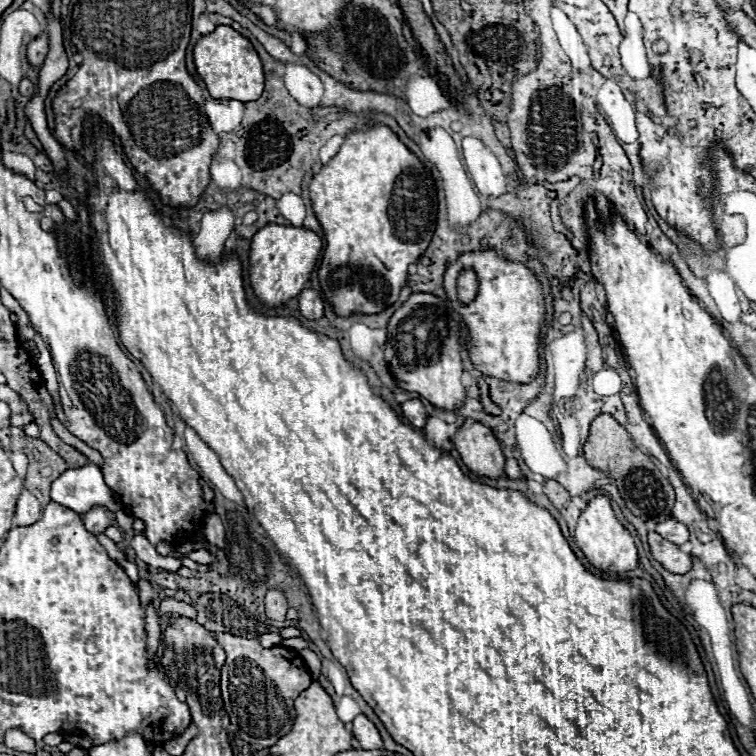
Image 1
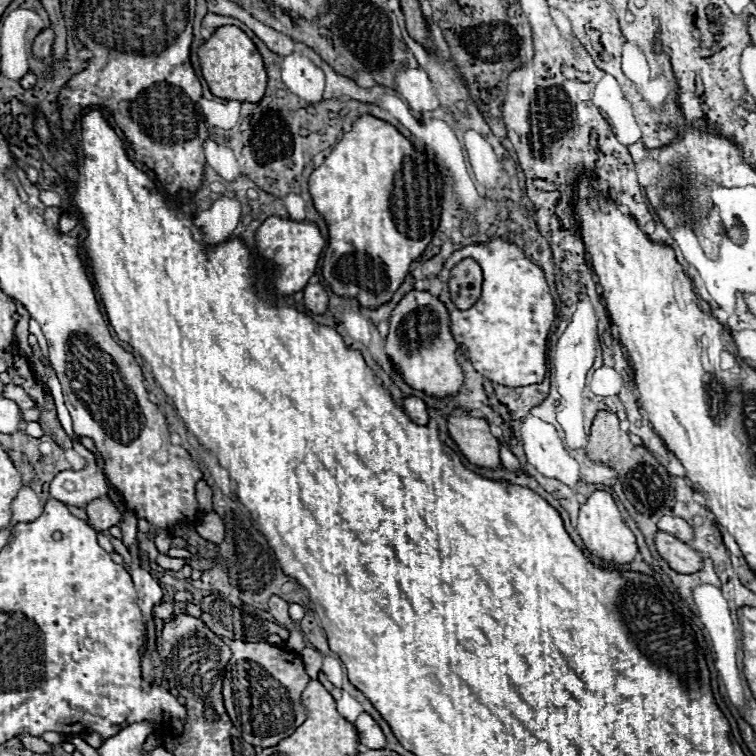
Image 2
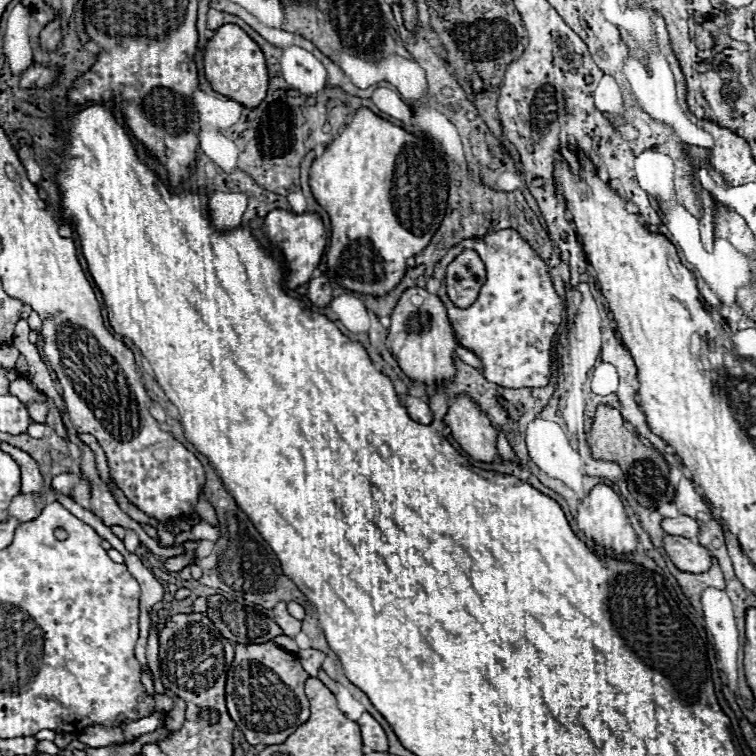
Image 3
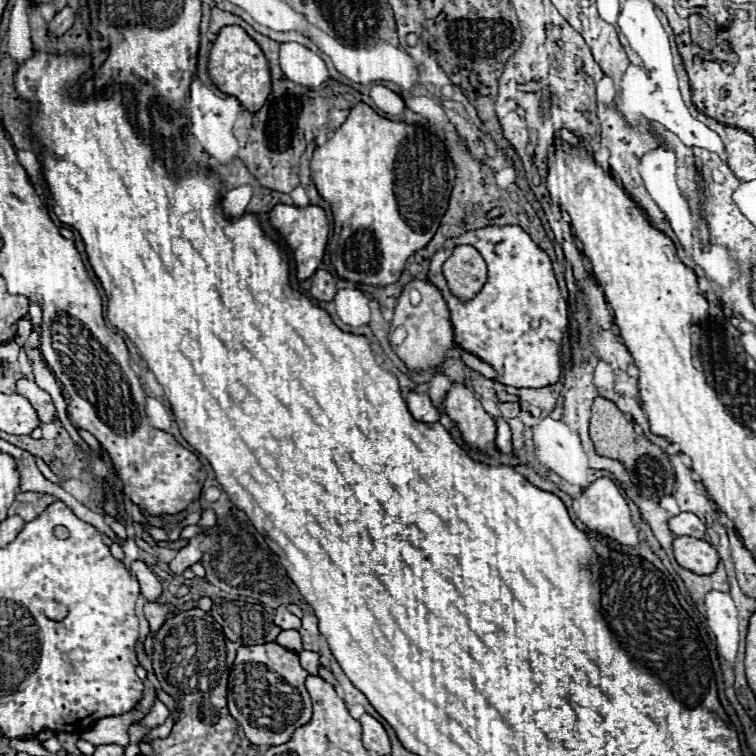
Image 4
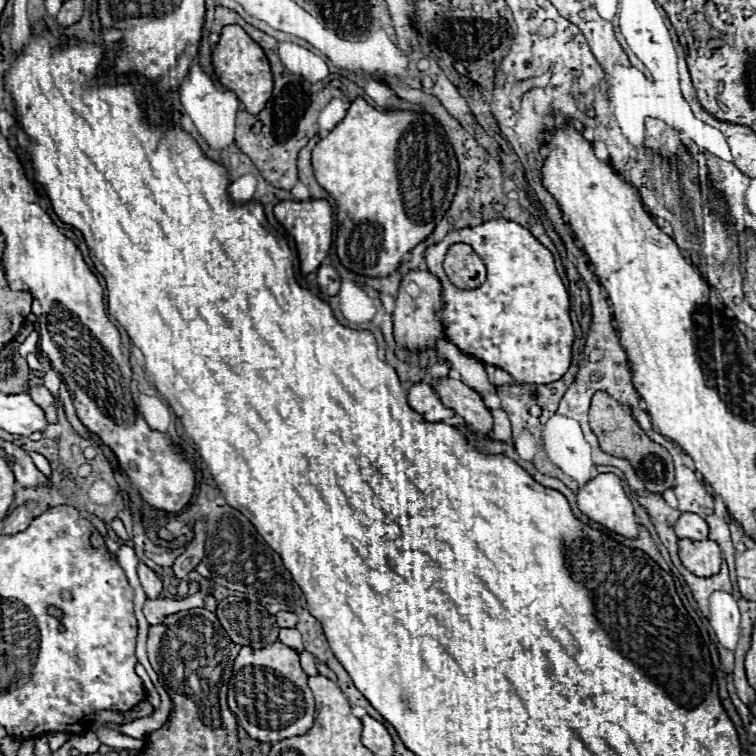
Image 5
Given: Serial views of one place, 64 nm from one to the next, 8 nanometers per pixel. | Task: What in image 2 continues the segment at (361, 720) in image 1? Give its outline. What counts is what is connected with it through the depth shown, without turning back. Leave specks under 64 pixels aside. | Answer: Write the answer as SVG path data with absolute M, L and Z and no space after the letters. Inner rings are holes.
M362 712L358 716L358 720L354 722L354 726L358 728L358 736L360 736L360 744L366 748L384 748L386 746L386 738L382 734L382 728L372 720L370 714Z

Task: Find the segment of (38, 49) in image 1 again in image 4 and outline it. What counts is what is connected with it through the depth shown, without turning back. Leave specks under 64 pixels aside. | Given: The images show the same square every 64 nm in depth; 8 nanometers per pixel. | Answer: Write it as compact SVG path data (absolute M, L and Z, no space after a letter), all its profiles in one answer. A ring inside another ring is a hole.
M64 6L64 8L54 16L54 20L50 22L50 32L52 32L54 36L60 36L60 34L64 34L68 28L74 26L74 20L76 20L76 12L74 12L70 6Z

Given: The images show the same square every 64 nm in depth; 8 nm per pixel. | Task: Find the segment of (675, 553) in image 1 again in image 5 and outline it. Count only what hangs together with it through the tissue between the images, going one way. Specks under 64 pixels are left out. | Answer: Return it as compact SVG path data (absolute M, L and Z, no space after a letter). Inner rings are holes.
M688 540L678 542L678 554L682 564L696 576L714 576L720 572L724 554L714 540Z

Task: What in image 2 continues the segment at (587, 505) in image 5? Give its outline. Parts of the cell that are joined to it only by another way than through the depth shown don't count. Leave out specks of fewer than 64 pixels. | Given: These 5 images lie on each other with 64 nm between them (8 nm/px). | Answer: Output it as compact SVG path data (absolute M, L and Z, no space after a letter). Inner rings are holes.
M596 490L588 496L586 504L580 506L580 516L578 516L578 524L576 524L578 534L584 540L584 546L590 550L590 554L598 560L604 562L612 562L616 566L626 566L628 562L634 560L638 546L636 546L636 538L632 534L632 530L624 524L622 514L618 510L618 504L614 502L612 494L606 490Z

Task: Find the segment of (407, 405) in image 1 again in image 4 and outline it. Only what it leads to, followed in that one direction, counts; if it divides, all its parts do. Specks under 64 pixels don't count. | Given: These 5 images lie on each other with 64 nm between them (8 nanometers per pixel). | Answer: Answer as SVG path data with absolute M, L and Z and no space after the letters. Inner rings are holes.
M410 392L406 396L406 402L408 402L408 410L412 412L412 416L416 420L422 420L422 422L436 422L442 418L444 412L440 412L428 394L424 392Z

